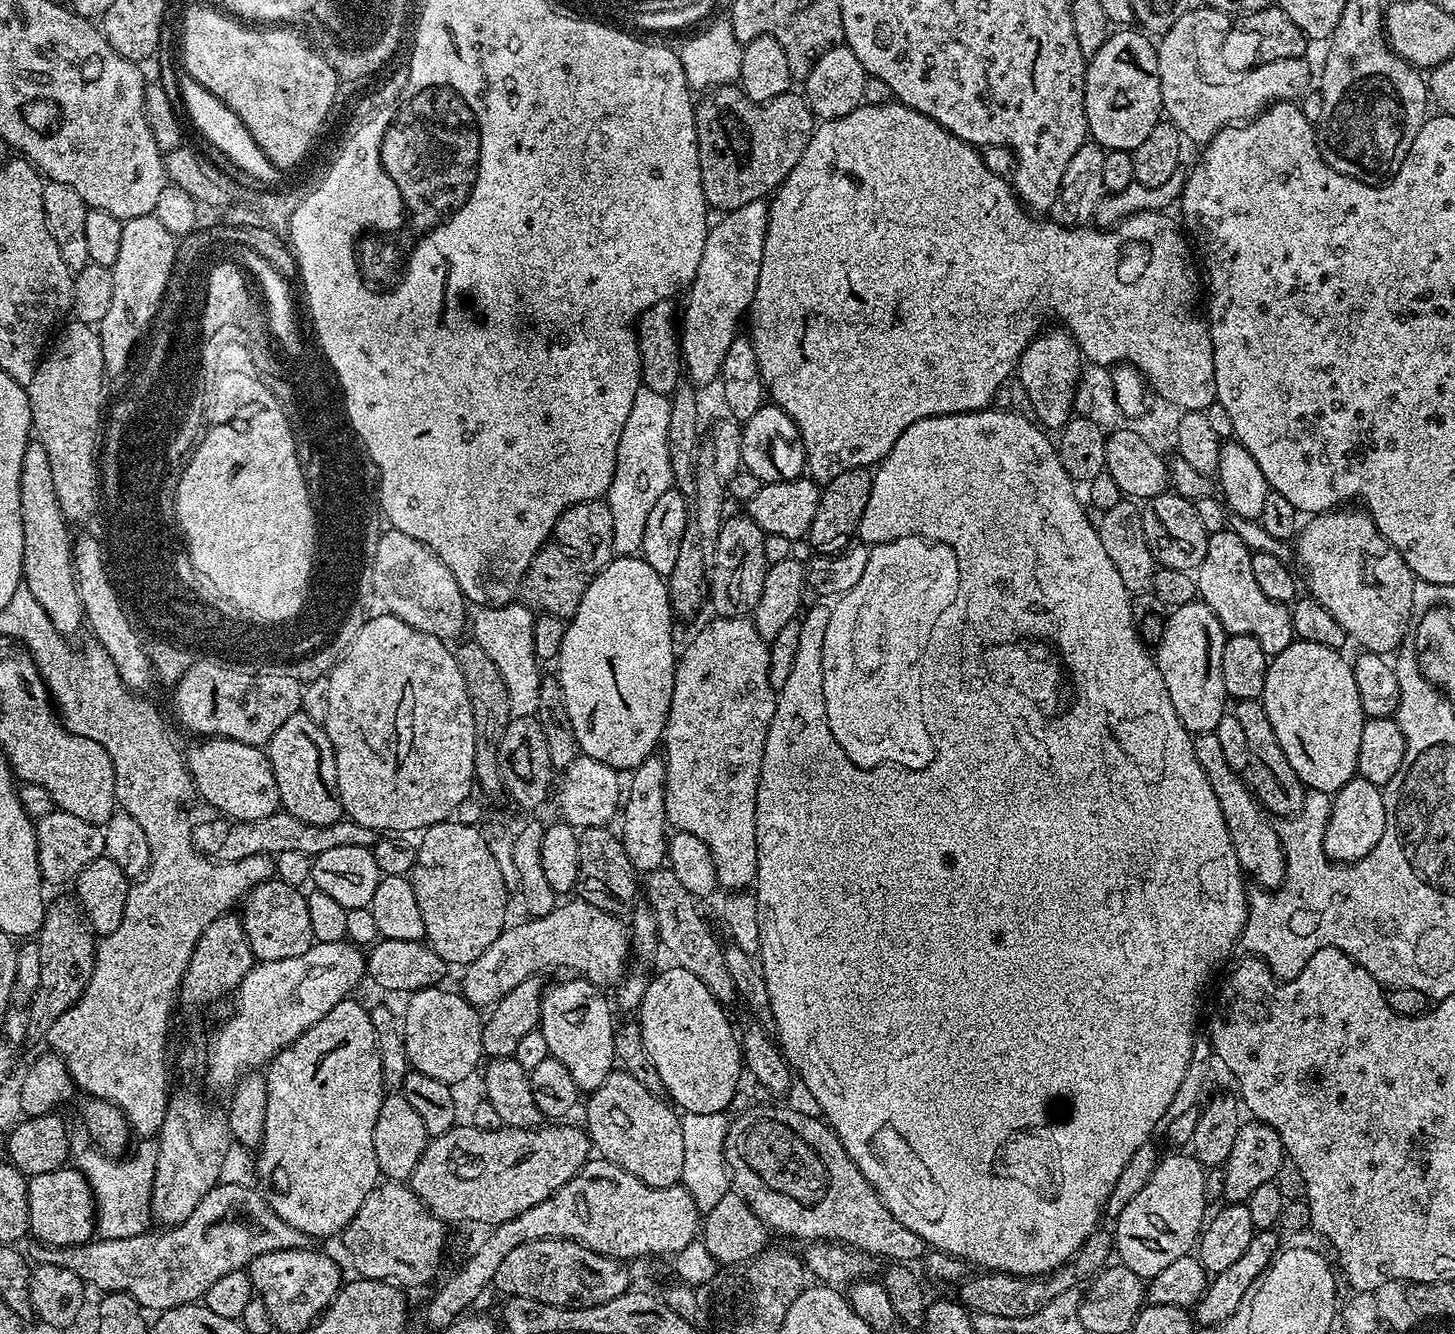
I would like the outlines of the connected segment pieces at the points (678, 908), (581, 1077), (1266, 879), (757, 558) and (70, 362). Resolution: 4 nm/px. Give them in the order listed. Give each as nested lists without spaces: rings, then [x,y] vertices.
[[[667,866],[649,872],[643,881],[642,892],[643,895],[644,892],[648,895],[646,902],[651,906],[657,923],[659,947],[672,955],[671,963],[694,974],[714,994],[720,1004],[728,1006],[731,1005],[730,1002],[737,1001],[735,981],[732,980],[723,957],[724,949],[721,942],[716,941],[711,926],[704,921],[704,916],[696,905],[699,904],[697,897],[692,896],[690,890],[682,886],[682,882],[678,882],[676,875]]]
[[[583,978],[574,979],[564,980],[543,993],[538,1027],[546,1037],[549,1056],[560,1060],[562,1066],[570,1070],[581,1093],[590,1094],[606,1082],[617,1063],[614,1050],[616,1028],[612,1024],[614,1008],[597,985]]]
[[[1197,732],[1192,737],[1194,758],[1198,758],[1202,770],[1206,770],[1206,778],[1210,778],[1210,786],[1214,786],[1214,794],[1222,806],[1222,814],[1226,818],[1226,830],[1230,834],[1230,842],[1234,846],[1234,854],[1238,854],[1240,871],[1245,877],[1257,880],[1264,890],[1274,890],[1284,880],[1284,847],[1279,842],[1278,834],[1269,820],[1259,800],[1256,799],[1245,777],[1226,763],[1222,754],[1222,745],[1218,743],[1215,732]]]
[[[740,512],[725,517],[716,543],[715,558],[708,576],[708,600],[718,618],[749,617],[756,611],[762,596],[762,587],[768,573],[768,559],[765,556],[767,533],[756,522]]]
[[[71,323],[63,325],[64,333],[57,338],[56,345],[54,340],[52,353],[50,348],[37,364],[34,378],[26,386],[32,426],[39,444],[46,454],[50,454],[50,471],[54,474],[58,506],[69,522],[92,512],[97,493],[96,457],[102,443],[102,417],[106,412],[100,333],[93,325]]]

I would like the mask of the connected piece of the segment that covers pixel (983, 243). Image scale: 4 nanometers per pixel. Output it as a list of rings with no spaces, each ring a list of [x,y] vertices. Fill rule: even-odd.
[[[899,102],[863,103],[842,118],[817,123],[806,150],[802,150],[802,158],[798,158],[798,166],[790,170],[768,205],[762,270],[750,309],[750,339],[754,354],[758,354],[758,370],[771,403],[790,414],[800,427],[807,475],[823,486],[838,478],[838,474],[846,474],[846,470],[871,469],[890,454],[906,426],[914,426],[914,422],[922,418],[979,412],[989,407],[993,403],[992,395],[1007,385],[1009,377],[1017,371],[1026,346],[1040,335],[1047,320],[1057,320],[1060,323],[1057,325],[1076,339],[1081,357],[1087,363],[1132,365],[1161,401],[1173,403],[1186,412],[1211,409],[1216,404],[1216,385],[1212,383],[1214,350],[1202,311],[1202,284],[1196,281],[1193,249],[1181,225],[1177,221],[1176,224],[1163,211],[1134,213],[1111,230],[1095,226],[1064,227],[1048,218],[1037,218],[1020,203],[1005,177],[986,170],[973,145],[947,132],[926,114]]]

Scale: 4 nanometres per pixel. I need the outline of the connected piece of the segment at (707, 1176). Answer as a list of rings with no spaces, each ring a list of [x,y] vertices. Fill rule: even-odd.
[[[684,1112],[680,1116],[682,1126],[683,1161],[680,1184],[694,1198],[701,1213],[706,1214],[730,1191],[728,1163],[724,1157],[724,1143],[730,1123],[724,1112],[714,1114],[694,1114]]]

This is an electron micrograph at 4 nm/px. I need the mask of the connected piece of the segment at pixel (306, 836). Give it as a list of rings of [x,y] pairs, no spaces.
[[[283,810],[270,815],[268,818],[256,820],[220,822],[204,822],[196,824],[192,831],[193,845],[203,855],[212,857],[223,863],[240,861],[242,858],[253,857],[254,854],[277,856],[282,852],[299,851],[316,857],[320,853],[332,850],[334,846],[372,847],[378,839],[373,828],[354,823],[353,820],[341,818],[338,823],[330,826],[314,826],[313,823],[302,822]]]

